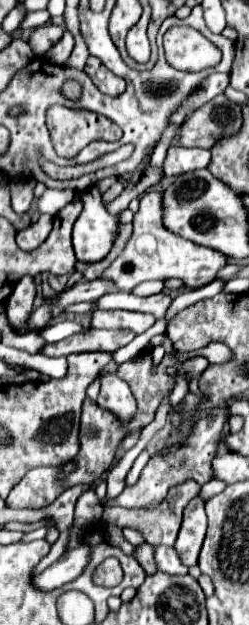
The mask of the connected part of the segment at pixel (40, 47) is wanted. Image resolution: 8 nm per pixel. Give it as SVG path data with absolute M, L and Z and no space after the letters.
M47 23L47 25L41 25L37 29L33 29L31 33L31 49L35 55L43 55L49 47L53 47L61 35L63 35L63 27L59 25L53 25L53 23Z

